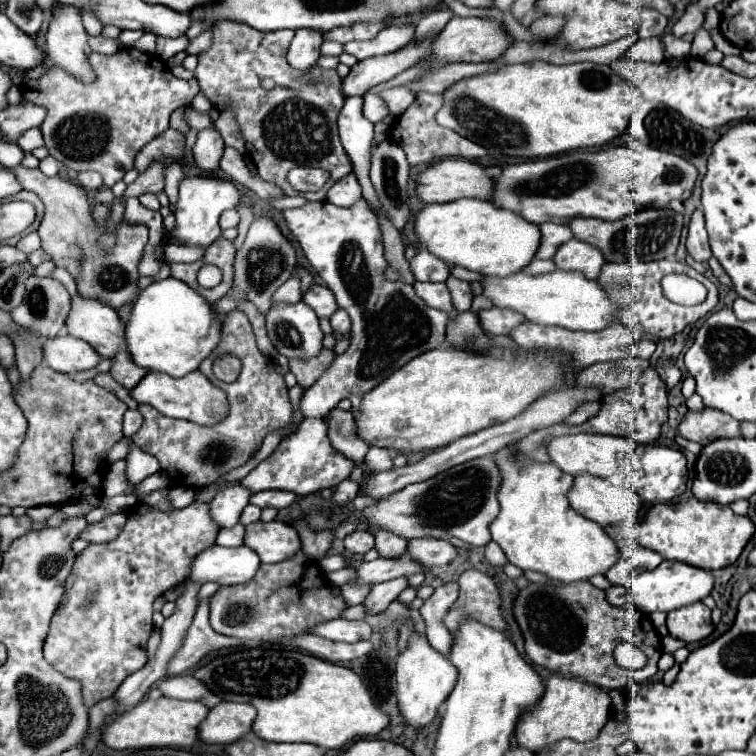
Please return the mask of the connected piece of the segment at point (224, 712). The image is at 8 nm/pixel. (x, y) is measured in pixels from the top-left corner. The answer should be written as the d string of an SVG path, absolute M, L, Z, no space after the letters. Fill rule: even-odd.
M218 703L200 725L200 741L232 743L250 731L256 709L248 703Z

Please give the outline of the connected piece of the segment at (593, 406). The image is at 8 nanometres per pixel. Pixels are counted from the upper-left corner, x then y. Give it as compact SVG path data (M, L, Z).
M598 401L584 403L584 405L580 405L580 407L566 419L566 423L568 423L568 425L582 425L582 423L588 421L592 415L596 415L598 409L600 409L600 403L598 403Z

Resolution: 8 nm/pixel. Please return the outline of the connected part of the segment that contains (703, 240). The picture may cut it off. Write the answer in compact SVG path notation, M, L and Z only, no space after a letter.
M700 209L692 215L690 231L688 231L688 239L686 239L686 249L688 249L688 255L698 263L704 263L712 257L710 245L708 245L708 235L704 229L704 215Z

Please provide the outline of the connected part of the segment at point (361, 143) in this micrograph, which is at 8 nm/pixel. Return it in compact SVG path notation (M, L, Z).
M348 97L344 101L342 113L338 115L338 129L340 141L354 165L354 173L361 185L363 198L381 215L388 217L382 210L369 177L370 145L374 138L374 124L362 115L362 97Z

